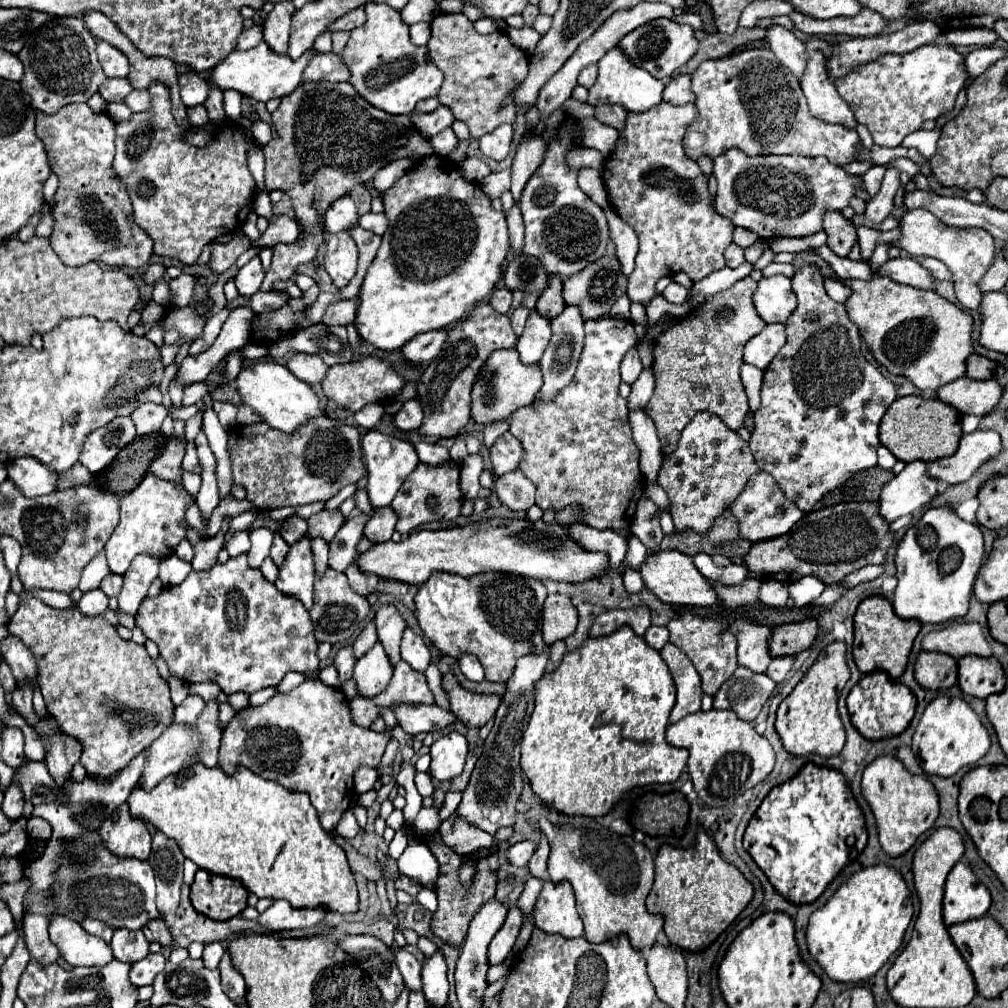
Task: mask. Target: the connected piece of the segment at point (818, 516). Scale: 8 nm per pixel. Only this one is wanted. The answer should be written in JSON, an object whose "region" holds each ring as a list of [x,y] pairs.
{"region":[[[840,503],[840,505],[820,509],[820,511],[806,513],[786,535],[774,537],[770,541],[754,543],[752,551],[746,553],[744,557],[744,567],[750,571],[750,579],[758,579],[758,581],[762,581],[762,575],[764,575],[766,579],[794,583],[806,575],[812,575],[820,579],[822,583],[830,585],[830,583],[844,579],[848,573],[862,569],[870,563],[880,565],[890,545],[892,545],[892,535],[890,535],[886,521],[878,513],[878,503]]]}

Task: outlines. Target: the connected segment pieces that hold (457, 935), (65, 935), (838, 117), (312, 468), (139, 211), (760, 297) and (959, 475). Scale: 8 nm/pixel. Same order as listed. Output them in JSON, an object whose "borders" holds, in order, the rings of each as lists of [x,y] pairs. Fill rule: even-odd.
{"borders":[[[[404,825],[414,837],[422,839],[430,851],[434,853],[434,857],[438,859],[440,863],[440,875],[438,875],[438,881],[434,885],[434,891],[438,895],[438,911],[432,915],[432,923],[430,923],[430,931],[440,937],[444,943],[448,943],[450,947],[462,947],[464,939],[466,939],[466,931],[468,931],[468,923],[470,919],[474,917],[474,913],[478,911],[478,907],[482,903],[486,903],[488,899],[492,899],[495,896],[498,879],[496,873],[488,867],[488,849],[478,849],[474,853],[474,859],[476,859],[476,873],[474,873],[474,881],[470,887],[462,887],[460,879],[458,879],[458,871],[462,867],[462,863],[470,857],[470,855],[458,855],[454,849],[446,847],[442,841],[434,841],[434,831],[428,831],[426,835],[418,835],[414,831],[412,825]]],[[[60,913],[50,919],[50,939],[72,967],[102,967],[114,959],[104,939],[88,935],[76,921]]],[[[816,51],[814,55],[810,55],[806,73],[800,81],[802,81],[800,83],[802,91],[810,105],[810,113],[814,117],[824,119],[826,123],[838,123],[848,129],[856,129],[858,121],[854,119],[850,105],[838,95],[834,83],[826,75],[822,51]]],[[[316,417],[312,421],[308,421],[306,425],[302,425],[296,433],[284,433],[272,427],[266,427],[266,423],[258,423],[258,425],[248,425],[248,427],[234,427],[230,431],[228,437],[228,449],[230,449],[230,459],[232,459],[232,479],[234,483],[242,483],[248,491],[248,499],[256,505],[256,507],[268,507],[268,509],[276,509],[276,507],[298,507],[298,505],[306,505],[306,503],[316,503],[316,501],[328,501],[330,497],[334,497],[342,487],[356,483],[360,477],[364,477],[364,463],[362,463],[362,447],[360,447],[360,429],[356,425],[350,425],[346,421],[340,419],[332,419],[332,417]]],[[[152,83],[152,109],[146,113],[134,113],[130,121],[116,125],[116,155],[114,173],[126,185],[128,197],[132,201],[134,223],[154,239],[154,253],[160,257],[178,259],[184,265],[196,263],[204,245],[214,241],[218,235],[234,233],[240,229],[252,211],[256,183],[248,171],[248,149],[250,143],[244,139],[240,127],[216,127],[214,139],[208,147],[192,147],[180,141],[184,129],[176,125],[170,113],[170,91],[162,83]]],[[[772,275],[758,283],[752,297],[758,315],[766,323],[786,323],[796,309],[796,295],[786,275]]],[[[976,429],[974,433],[968,433],[968,435],[962,435],[960,443],[958,443],[958,449],[954,455],[950,457],[942,457],[942,459],[936,459],[936,461],[930,461],[928,463],[928,475],[938,479],[938,481],[944,481],[944,483],[962,483],[966,479],[970,479],[974,475],[974,471],[990,457],[998,455],[1000,451],[1000,435],[996,431],[984,431],[984,429]]]]}

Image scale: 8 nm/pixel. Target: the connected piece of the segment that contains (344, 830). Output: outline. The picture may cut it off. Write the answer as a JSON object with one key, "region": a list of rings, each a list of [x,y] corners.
{"region":[[[348,809],[348,811],[342,815],[342,819],[340,819],[338,827],[336,827],[336,833],[342,835],[344,839],[352,839],[352,837],[358,835],[358,831],[360,831],[360,825],[356,823],[356,817],[354,817],[352,809]]]}

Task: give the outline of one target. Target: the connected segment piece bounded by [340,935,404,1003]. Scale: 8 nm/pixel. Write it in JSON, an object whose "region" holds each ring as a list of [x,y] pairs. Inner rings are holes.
{"region":[[[348,935],[340,945],[344,951],[354,955],[354,959],[358,959],[364,971],[370,973],[372,983],[380,989],[388,1003],[394,1003],[400,997],[404,983],[390,947],[372,935]]]}

